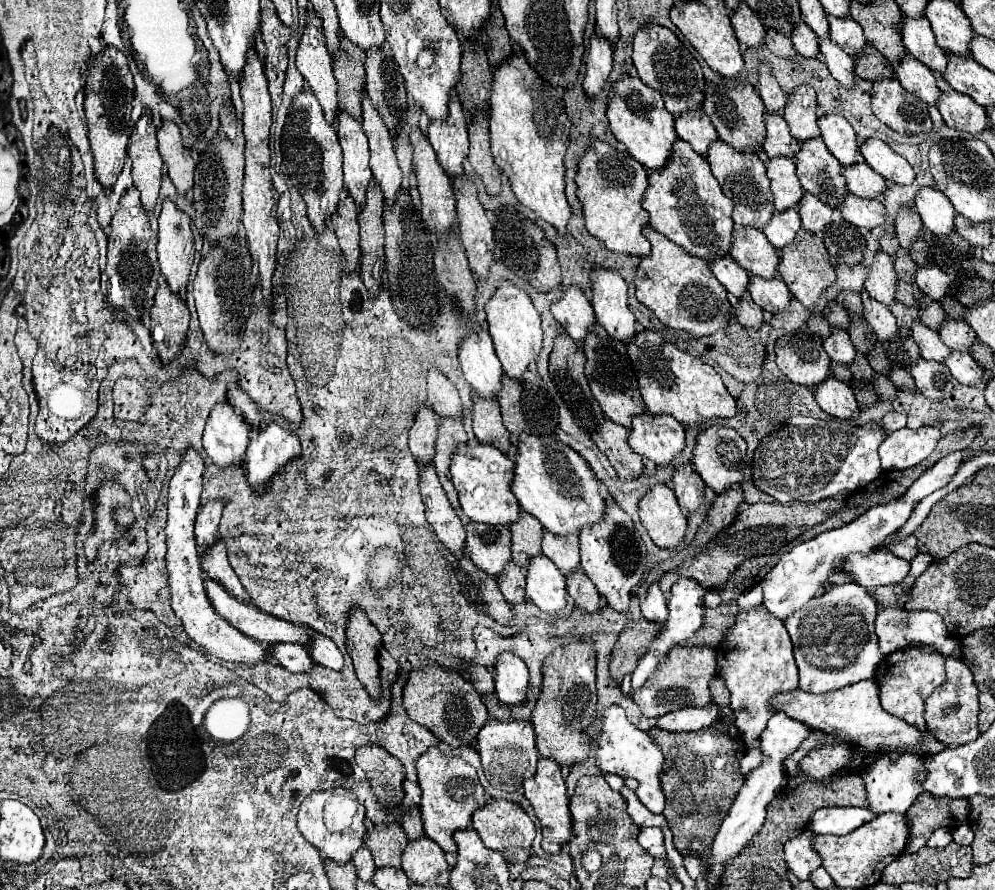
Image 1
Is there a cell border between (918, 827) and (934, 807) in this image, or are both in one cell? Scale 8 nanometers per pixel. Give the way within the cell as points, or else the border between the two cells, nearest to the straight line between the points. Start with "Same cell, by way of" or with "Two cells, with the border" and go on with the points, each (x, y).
Same cell, by way of (927, 820)

